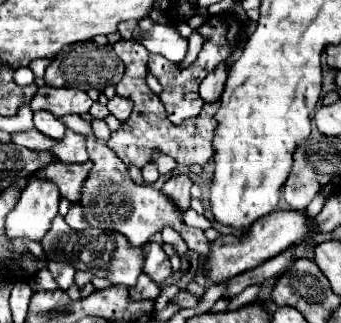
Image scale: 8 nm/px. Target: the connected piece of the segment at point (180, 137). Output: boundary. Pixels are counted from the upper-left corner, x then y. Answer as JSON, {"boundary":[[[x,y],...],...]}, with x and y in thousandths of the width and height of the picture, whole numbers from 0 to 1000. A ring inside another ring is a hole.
{"boundary":[[[349,124],[343,136],[331,136],[331,155],[367,198],[367,229],[361,229],[355,254],[337,266],[337,285],[349,297],[367,297],[367,303],[390,310],[390,347],[355,384],[355,396],[326,415],[314,452],[372,514],[396,508],[402,520],[419,520],[437,502],[431,446],[437,446],[437,471],[443,464],[472,464],[531,514],[560,514],[560,508],[595,514],[601,502],[613,502],[613,489],[625,483],[625,452],[619,446],[625,446],[630,396],[525,396],[501,372],[490,372],[484,328],[472,322],[466,297],[449,291],[443,272],[425,254],[425,235],[431,235],[431,204],[425,204],[431,198],[431,155],[413,142],[413,130],[402,130],[402,124]]]}

